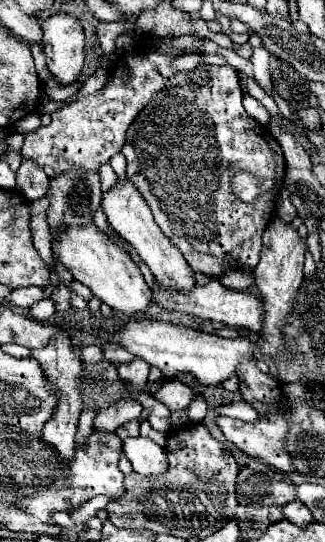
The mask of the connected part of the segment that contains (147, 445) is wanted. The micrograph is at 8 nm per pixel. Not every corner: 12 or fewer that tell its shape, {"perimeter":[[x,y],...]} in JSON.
{"perimeter":[[145,437],[123,441],[133,471],[149,477],[169,467],[165,449]]}

